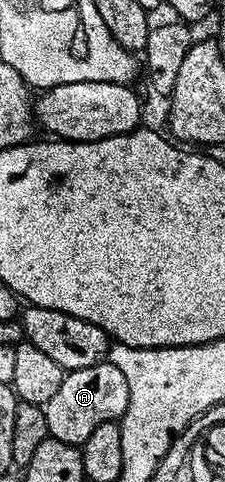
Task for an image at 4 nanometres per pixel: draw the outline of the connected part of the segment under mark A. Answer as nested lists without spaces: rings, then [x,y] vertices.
[[[113,361],[89,365],[89,369],[66,372],[57,394],[49,397],[43,407],[48,436],[57,441],[81,445],[93,433],[93,429],[97,429],[97,425],[122,420],[129,405],[130,390],[131,386],[125,385],[125,373],[121,373]]]

